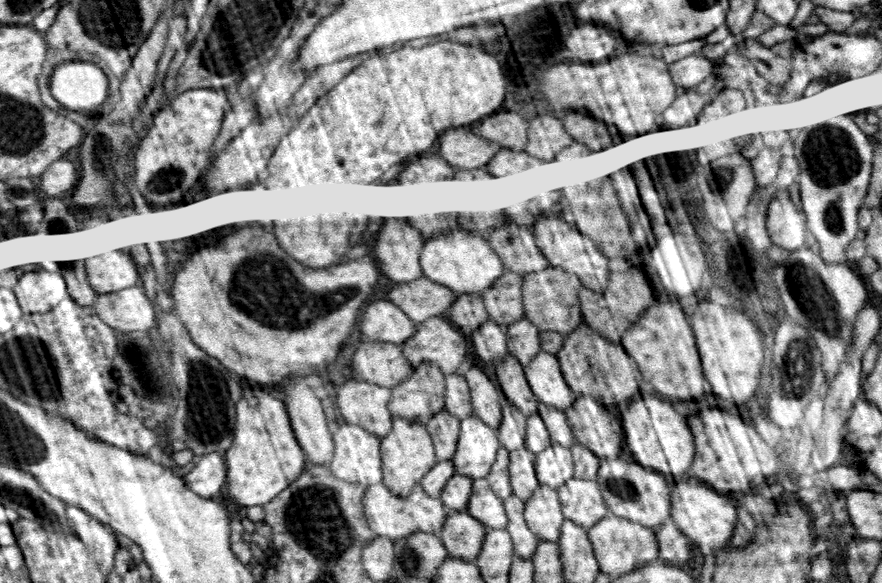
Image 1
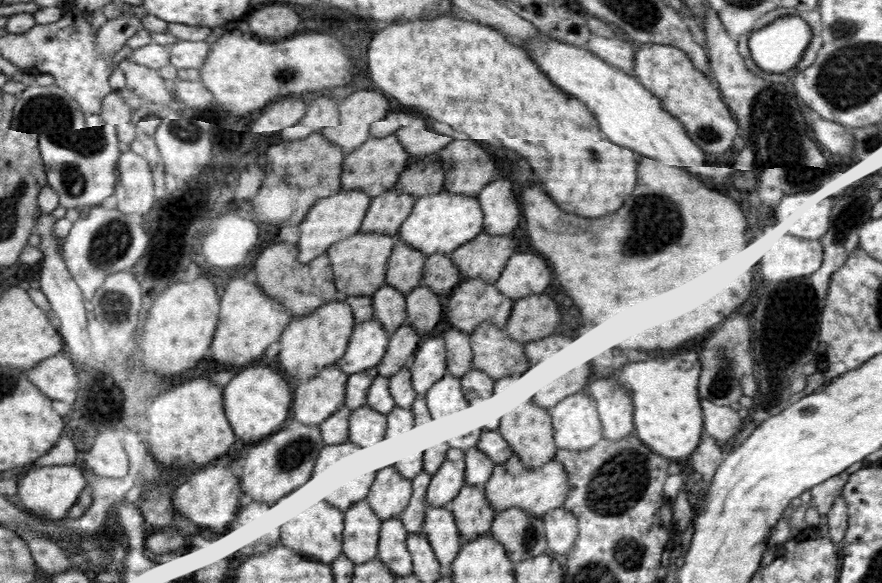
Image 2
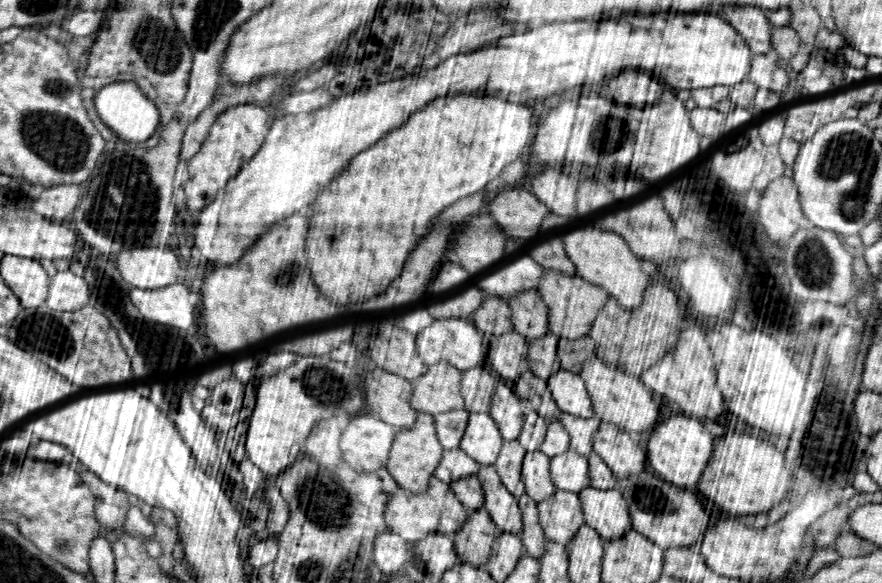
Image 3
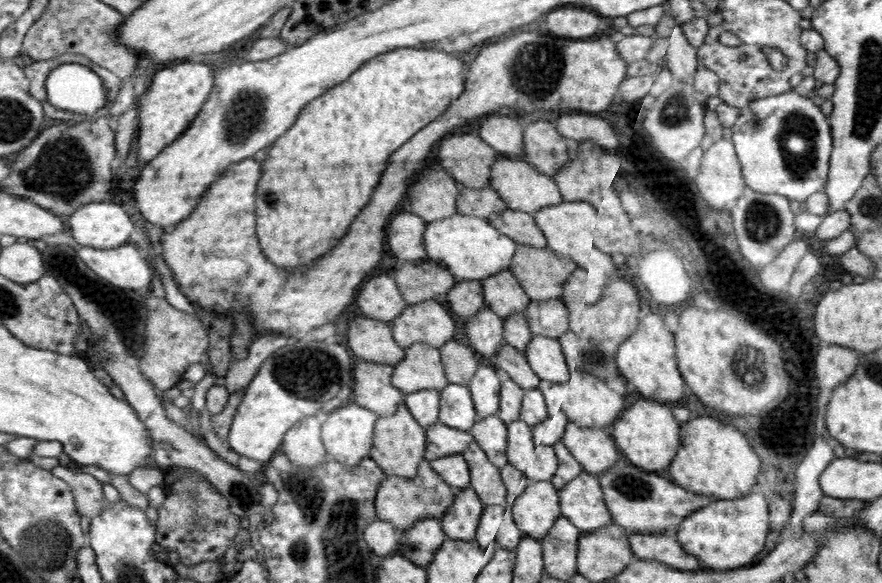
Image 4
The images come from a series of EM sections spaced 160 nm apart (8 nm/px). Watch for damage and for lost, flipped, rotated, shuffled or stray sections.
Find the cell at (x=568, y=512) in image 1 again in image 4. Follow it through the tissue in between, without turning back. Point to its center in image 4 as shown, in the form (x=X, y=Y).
(x=580, y=502)

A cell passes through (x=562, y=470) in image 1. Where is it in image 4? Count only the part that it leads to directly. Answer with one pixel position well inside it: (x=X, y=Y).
(x=538, y=464)

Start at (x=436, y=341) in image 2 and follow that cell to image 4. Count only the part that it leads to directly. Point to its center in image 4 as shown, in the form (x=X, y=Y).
(x=483, y=388)

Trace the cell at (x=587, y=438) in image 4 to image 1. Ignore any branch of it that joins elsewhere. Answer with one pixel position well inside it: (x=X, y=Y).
(x=594, y=427)

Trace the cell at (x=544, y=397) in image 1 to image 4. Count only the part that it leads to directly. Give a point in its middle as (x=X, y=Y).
(x=543, y=355)

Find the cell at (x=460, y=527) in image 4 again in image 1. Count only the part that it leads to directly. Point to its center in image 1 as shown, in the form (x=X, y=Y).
(x=461, y=535)

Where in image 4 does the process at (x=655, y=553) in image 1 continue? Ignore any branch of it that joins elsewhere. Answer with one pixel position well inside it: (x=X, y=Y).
(x=600, y=555)

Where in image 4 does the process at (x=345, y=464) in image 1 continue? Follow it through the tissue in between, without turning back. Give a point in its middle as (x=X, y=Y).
(x=346, y=435)

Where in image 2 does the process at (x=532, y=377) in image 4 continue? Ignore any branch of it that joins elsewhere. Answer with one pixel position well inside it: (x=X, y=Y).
(x=406, y=341)

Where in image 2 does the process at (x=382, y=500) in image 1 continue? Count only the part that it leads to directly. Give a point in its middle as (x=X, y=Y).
(x=540, y=492)

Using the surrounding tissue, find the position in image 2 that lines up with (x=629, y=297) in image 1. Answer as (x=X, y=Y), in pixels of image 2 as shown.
(x=286, y=253)

